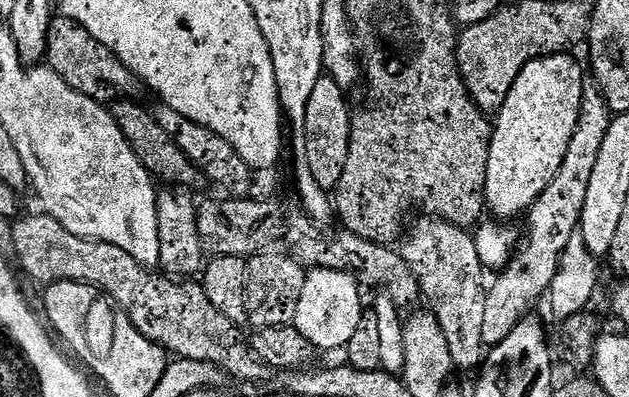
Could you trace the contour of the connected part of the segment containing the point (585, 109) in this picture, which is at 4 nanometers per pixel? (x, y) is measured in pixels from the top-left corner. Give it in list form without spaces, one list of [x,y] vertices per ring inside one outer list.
[[[595,85],[585,86],[582,93],[582,109],[578,113],[578,125],[574,129],[574,137],[570,137],[570,145],[566,149],[566,157],[562,157],[562,169],[546,185],[546,189],[534,201],[534,205],[528,208],[526,220],[528,219],[528,232],[523,232],[516,248],[516,254],[511,261],[497,275],[496,280],[487,284],[486,310],[482,324],[482,341],[485,348],[491,349],[502,345],[510,333],[514,333],[516,326],[529,314],[528,311],[539,299],[547,296],[550,285],[554,281],[554,273],[560,268],[560,258],[570,241],[570,237],[577,234],[580,225],[580,214],[586,205],[586,189],[590,189],[590,176],[594,174],[594,164],[598,162],[598,152],[602,149],[602,141],[606,137],[606,129],[610,129],[613,121],[612,110],[608,107],[606,97]]]

